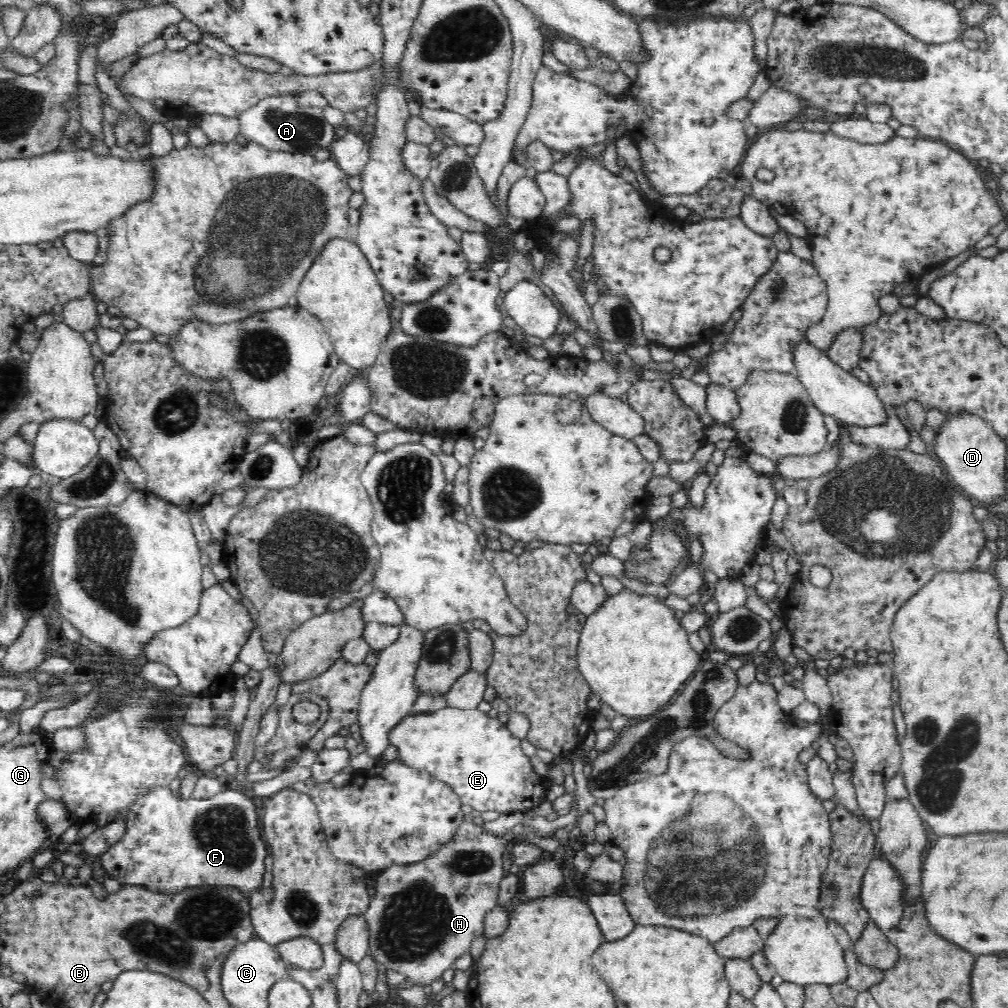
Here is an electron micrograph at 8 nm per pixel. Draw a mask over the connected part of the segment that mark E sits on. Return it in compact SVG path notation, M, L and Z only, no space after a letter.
M444 707L435 711L406 713L385 734L387 743L398 754L398 759L411 767L429 772L434 778L449 784L460 797L462 805L470 805L480 812L497 811L500 814L512 811L531 811L543 800L543 788L548 780L536 773L530 760L524 756L521 739L506 730L496 718L479 709Z

